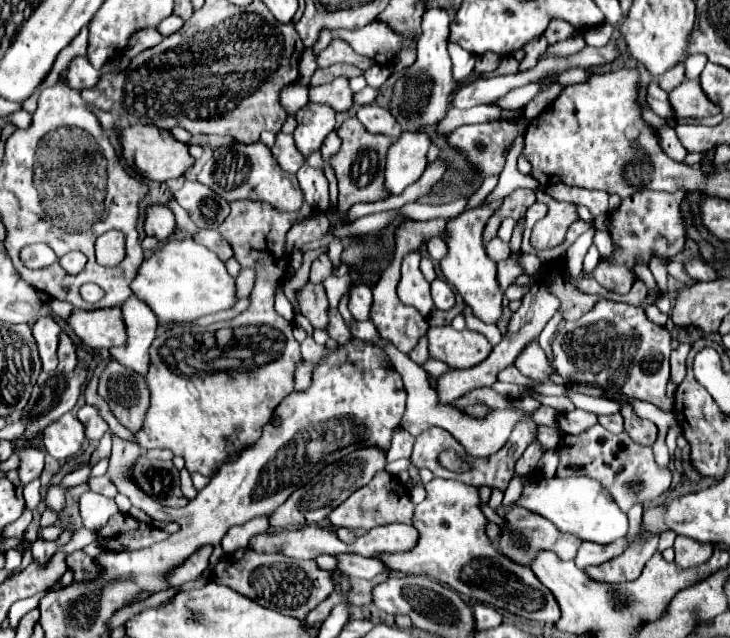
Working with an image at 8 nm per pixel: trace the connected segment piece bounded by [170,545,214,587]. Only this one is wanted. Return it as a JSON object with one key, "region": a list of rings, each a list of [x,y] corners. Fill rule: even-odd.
{"region":[[[204,545],[198,553],[190,555],[190,557],[184,561],[182,567],[178,567],[178,569],[174,569],[174,571],[170,573],[170,585],[172,585],[172,587],[178,587],[178,585],[184,585],[184,583],[188,583],[188,581],[198,579],[198,577],[204,573],[204,569],[208,569],[208,559],[210,559],[212,549],[214,549],[212,545]]]}

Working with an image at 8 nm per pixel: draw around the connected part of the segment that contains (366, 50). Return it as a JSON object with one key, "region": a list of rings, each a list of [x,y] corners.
{"region":[[[374,21],[374,23],[370,23],[362,29],[354,29],[354,31],[346,31],[346,29],[322,31],[318,43],[312,47],[314,55],[324,51],[334,39],[346,41],[356,53],[360,53],[364,57],[370,57],[370,59],[376,59],[382,49],[390,51],[390,59],[392,59],[400,51],[400,47],[404,45],[402,39],[394,31],[390,31],[386,25]]]}

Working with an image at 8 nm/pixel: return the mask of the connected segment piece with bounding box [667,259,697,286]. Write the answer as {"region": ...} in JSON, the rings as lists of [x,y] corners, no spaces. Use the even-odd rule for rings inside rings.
{"region":[[[671,259],[668,262],[667,272],[677,280],[680,280],[684,285],[692,286],[697,283],[697,281],[693,280],[685,273],[683,264],[676,260]]]}

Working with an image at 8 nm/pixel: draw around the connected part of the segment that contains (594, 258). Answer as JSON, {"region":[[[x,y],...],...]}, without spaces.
{"region":[[[592,245],[590,251],[588,251],[586,257],[584,257],[584,273],[590,273],[590,271],[598,265],[598,259],[600,259],[600,253],[598,253],[596,245]]]}

